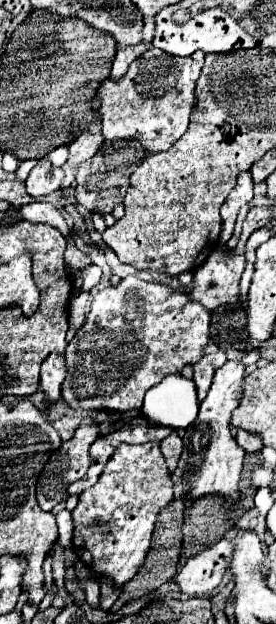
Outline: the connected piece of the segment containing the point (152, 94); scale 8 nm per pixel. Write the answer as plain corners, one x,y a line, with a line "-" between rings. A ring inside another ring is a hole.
148,49
134,61
126,75
114,83
106,79
98,89
100,119
106,141
136,139
150,153
164,151
176,143
188,129
188,117
194,103
194,85
204,63
204,53
196,51
190,57
166,55
160,49

